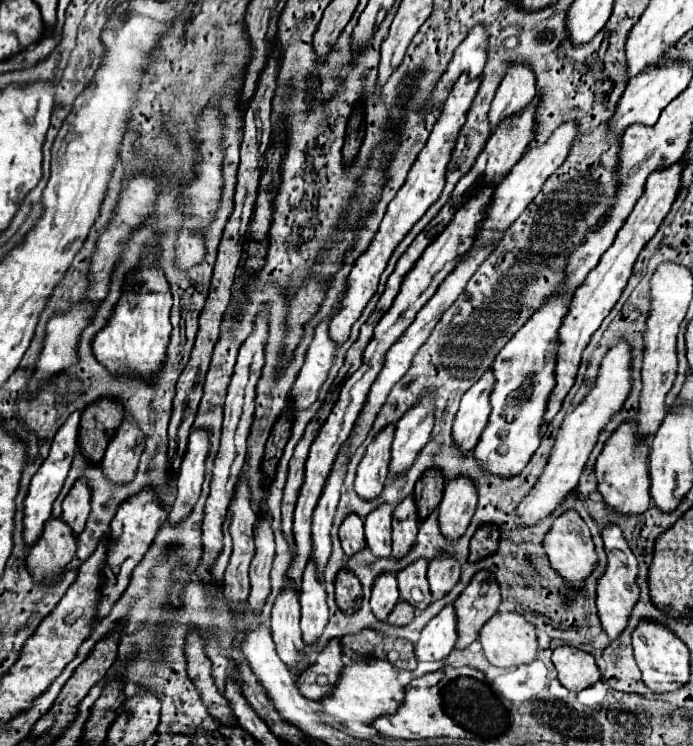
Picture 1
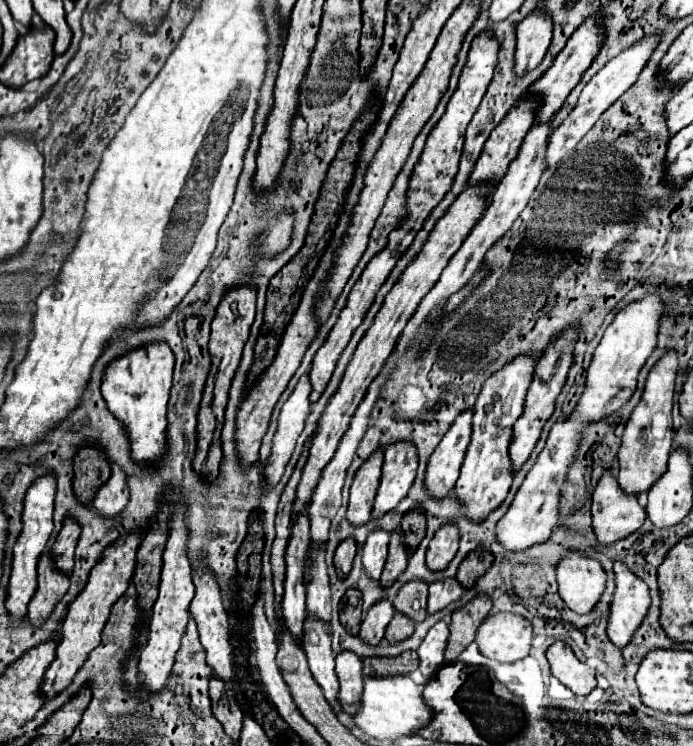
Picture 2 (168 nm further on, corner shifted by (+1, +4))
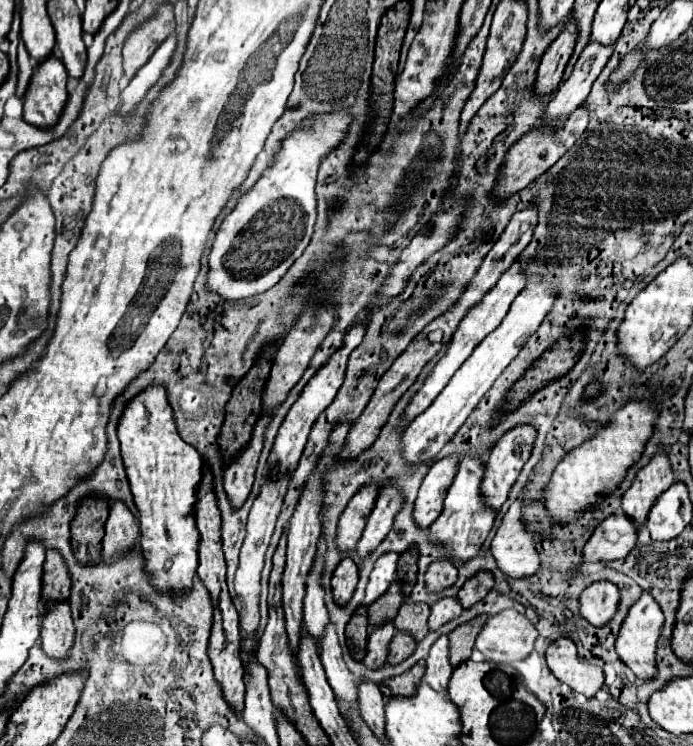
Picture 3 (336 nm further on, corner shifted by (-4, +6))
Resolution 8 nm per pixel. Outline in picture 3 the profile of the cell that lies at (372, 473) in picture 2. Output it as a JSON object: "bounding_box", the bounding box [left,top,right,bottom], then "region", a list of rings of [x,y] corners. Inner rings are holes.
{"bounding_box":[337,483,377,551],"region":[[[369,483],[361,487],[345,507],[337,527],[337,547],[341,551],[357,547],[357,541],[361,539],[365,521],[375,505],[375,499],[377,499],[377,483]]]}

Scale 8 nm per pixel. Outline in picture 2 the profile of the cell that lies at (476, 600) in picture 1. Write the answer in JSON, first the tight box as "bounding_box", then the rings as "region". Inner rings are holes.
{"bounding_box":[446,597,492,663],"region":[[[476,597],[468,605],[464,605],[460,611],[452,613],[450,637],[448,637],[448,647],[446,647],[448,663],[456,661],[458,655],[474,641],[476,629],[488,617],[490,609],[492,609],[492,601],[488,597]]]}

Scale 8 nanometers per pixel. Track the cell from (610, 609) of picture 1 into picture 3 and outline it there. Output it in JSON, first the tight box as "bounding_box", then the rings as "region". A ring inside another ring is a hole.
{"bounding_box":[615,591,663,679],"region":[[[643,591],[641,597],[629,607],[629,613],[621,625],[619,637],[615,641],[615,649],[619,659],[639,677],[639,679],[651,679],[655,675],[655,645],[661,633],[661,625],[663,625],[663,613],[659,603],[655,603],[655,599],[651,599],[649,591]]]}

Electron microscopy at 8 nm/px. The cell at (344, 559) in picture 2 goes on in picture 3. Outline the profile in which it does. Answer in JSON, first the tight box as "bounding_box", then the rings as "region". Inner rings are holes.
{"bounding_box":[331,559,359,605],"region":[[[343,559],[333,573],[333,579],[331,579],[333,595],[335,595],[335,601],[339,605],[345,605],[351,599],[355,585],[357,585],[357,579],[359,579],[359,567],[355,565],[355,561]]]}

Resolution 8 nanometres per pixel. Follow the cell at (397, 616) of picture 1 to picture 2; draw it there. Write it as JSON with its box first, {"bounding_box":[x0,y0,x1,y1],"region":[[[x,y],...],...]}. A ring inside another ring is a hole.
{"bounding_box":[386,613,414,645],"region":[[[396,613],[394,619],[390,621],[388,629],[386,629],[386,639],[388,639],[390,645],[396,645],[396,643],[408,639],[412,633],[414,633],[414,621],[410,621],[410,619],[402,617],[400,613]]]}

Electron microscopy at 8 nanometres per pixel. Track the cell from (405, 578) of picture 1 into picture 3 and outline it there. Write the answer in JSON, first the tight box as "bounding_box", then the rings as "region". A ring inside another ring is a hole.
{"bounding_box":[395,601,429,641],"region":[[[405,601],[401,605],[397,617],[395,617],[395,627],[399,631],[411,633],[417,641],[421,641],[429,633],[427,617],[429,617],[429,605],[427,603],[411,603],[411,601]]]}

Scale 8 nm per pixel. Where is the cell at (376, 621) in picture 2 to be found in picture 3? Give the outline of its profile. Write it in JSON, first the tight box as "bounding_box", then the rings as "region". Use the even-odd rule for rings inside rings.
{"bounding_box":[365,623,395,667],"region":[[[387,623],[387,627],[373,627],[369,633],[369,643],[367,643],[367,655],[365,655],[365,663],[367,667],[381,667],[387,659],[387,651],[389,651],[389,643],[395,635],[395,625]]]}

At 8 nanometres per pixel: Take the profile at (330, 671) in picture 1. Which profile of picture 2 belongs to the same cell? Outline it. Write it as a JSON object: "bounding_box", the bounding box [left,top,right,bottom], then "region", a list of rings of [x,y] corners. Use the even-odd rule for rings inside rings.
{"bounding_box":[336,651,364,715],"region":[[[342,651],[342,655],[336,657],[336,673],[340,679],[342,707],[348,715],[354,715],[360,711],[362,703],[362,689],[364,689],[362,661],[354,653]]]}

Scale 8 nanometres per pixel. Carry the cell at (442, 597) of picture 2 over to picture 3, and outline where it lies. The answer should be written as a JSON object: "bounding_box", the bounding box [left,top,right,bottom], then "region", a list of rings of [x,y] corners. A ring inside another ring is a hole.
{"bounding_box":[429,597,463,631],"region":[[[443,597],[437,603],[431,605],[431,615],[429,615],[429,629],[435,631],[439,629],[443,623],[451,621],[453,617],[459,617],[463,611],[461,603],[457,597]]]}

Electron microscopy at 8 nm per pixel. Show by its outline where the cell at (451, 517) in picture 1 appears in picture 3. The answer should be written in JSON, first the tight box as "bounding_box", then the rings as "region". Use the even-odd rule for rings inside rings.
{"bounding_box":[425,559,457,591],"region":[[[451,559],[433,561],[425,573],[425,583],[429,591],[441,591],[453,585],[455,579],[457,579],[457,567],[451,563]]]}

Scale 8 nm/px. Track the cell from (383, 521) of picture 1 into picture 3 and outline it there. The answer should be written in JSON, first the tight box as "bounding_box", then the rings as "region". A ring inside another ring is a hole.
{"bounding_box":[365,551,399,605],"region":[[[389,551],[389,553],[383,553],[375,561],[375,567],[371,571],[367,591],[365,591],[367,605],[371,605],[375,599],[379,599],[389,589],[389,585],[397,579],[397,559],[399,559],[399,555]]]}

